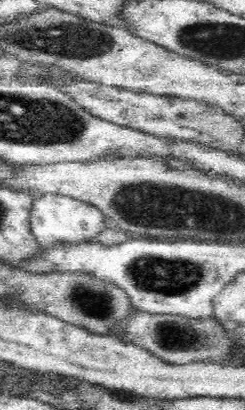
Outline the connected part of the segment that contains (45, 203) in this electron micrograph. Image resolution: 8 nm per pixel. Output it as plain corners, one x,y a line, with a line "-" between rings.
61,194
34,196
29,221
31,231
44,249
88,241
98,242
98,234
106,230
104,213
99,208

